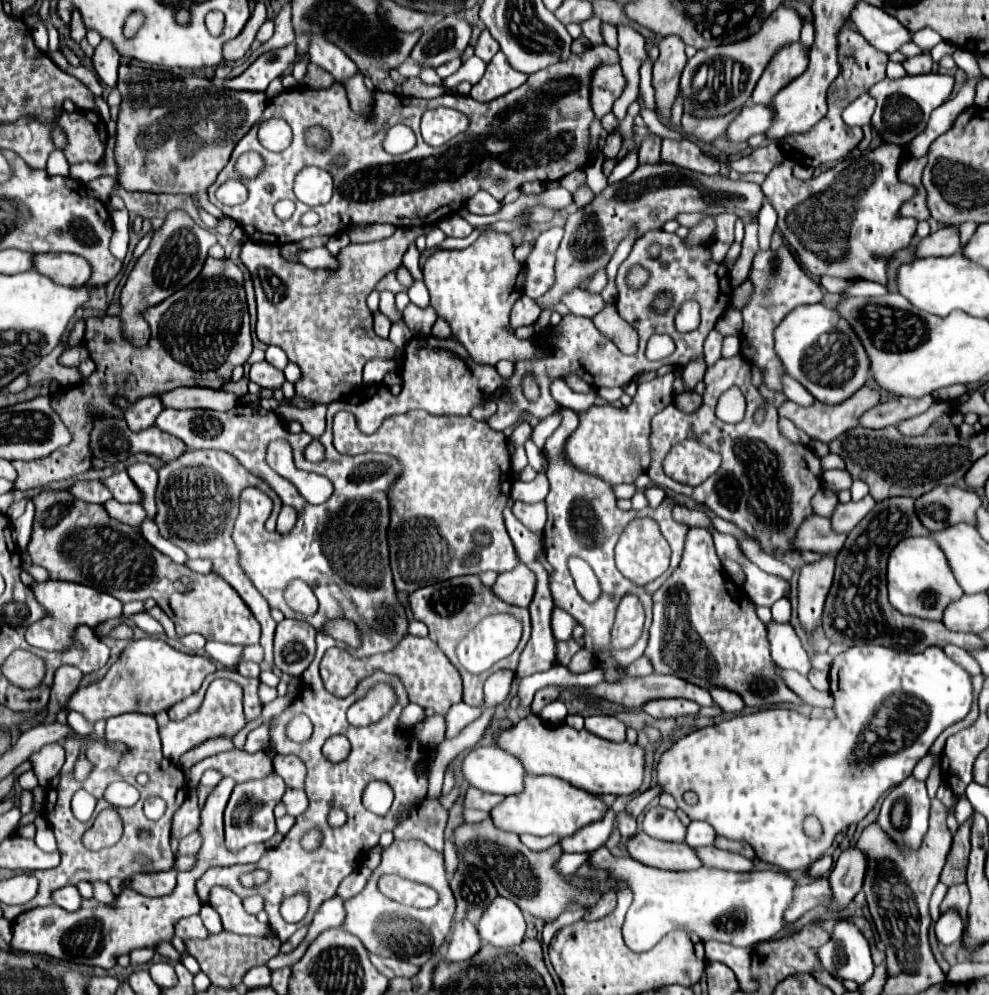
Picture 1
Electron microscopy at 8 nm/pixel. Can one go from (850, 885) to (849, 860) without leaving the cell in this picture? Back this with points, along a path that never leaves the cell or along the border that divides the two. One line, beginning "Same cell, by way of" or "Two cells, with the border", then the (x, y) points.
Same cell, by way of (851, 873)

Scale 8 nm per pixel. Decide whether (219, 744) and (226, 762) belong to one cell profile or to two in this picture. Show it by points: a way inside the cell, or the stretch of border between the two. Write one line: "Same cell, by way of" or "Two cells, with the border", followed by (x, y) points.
Two cells, with the border (185, 771), (188, 771), (194, 764), (214, 754), (230, 751), (235, 748)

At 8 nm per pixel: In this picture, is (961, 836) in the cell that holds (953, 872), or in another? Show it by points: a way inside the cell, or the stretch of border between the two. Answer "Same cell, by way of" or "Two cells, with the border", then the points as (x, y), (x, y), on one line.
Same cell, by way of (959, 854)

